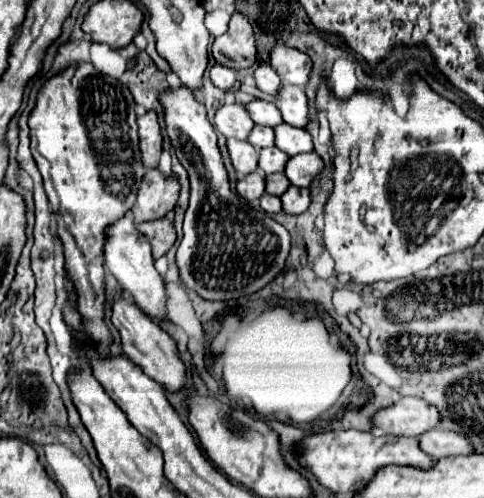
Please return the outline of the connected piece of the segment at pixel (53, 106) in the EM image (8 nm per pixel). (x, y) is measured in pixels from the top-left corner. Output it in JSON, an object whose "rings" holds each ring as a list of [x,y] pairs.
{"rings":[[[92,63],[70,65],[62,73],[50,77],[42,89],[38,91],[36,105],[28,119],[30,127],[30,149],[38,171],[44,179],[44,189],[52,205],[52,213],[58,221],[58,235],[64,245],[66,271],[78,289],[78,311],[82,313],[84,327],[88,327],[88,335],[96,339],[102,353],[110,351],[112,335],[106,327],[104,319],[104,229],[108,223],[120,219],[120,215],[128,213],[136,201],[136,191],[144,177],[144,167],[140,163],[138,149],[138,125],[134,113],[134,99],[130,89],[100,71],[94,69]]]}

